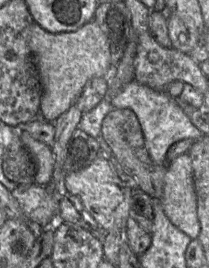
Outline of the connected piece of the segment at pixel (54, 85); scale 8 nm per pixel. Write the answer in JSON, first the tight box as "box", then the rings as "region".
{"box":[28,20,113,123],"region":[[[94,20],[76,31],[59,33],[49,32],[34,21],[28,44],[42,85],[40,115],[47,122],[54,123],[76,103],[90,79],[108,77],[113,68],[108,38]]]}

